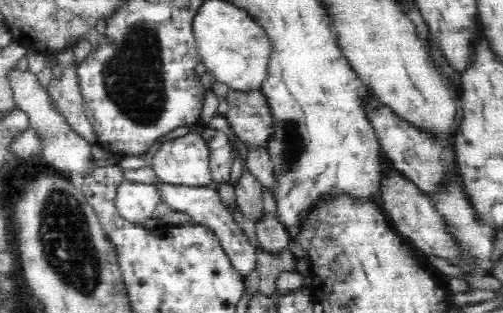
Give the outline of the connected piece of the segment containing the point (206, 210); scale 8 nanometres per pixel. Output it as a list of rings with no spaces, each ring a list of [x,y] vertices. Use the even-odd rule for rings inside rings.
[[[162,182],[153,184],[158,190],[160,202],[165,202],[173,212],[186,213],[195,224],[203,225],[205,228],[215,232],[215,236],[220,239],[222,248],[230,259],[232,268],[242,277],[247,277],[247,273],[256,267],[257,252],[249,244],[243,231],[234,223],[231,213],[223,206],[216,189],[213,186],[193,188],[188,186],[168,185]]]

